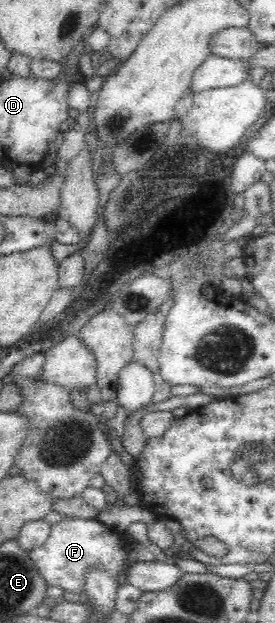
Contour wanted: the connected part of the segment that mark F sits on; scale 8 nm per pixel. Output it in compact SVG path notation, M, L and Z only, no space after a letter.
M64 517L51 527L44 545L30 551L30 557L48 585L80 593L85 588L89 569L106 569L114 579L122 581L124 570L129 565L127 556L130 549L131 545L124 537L122 539L122 536L97 519Z

